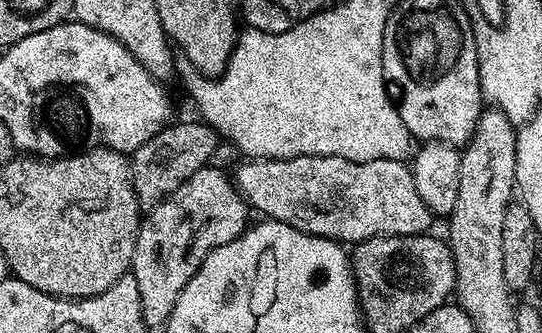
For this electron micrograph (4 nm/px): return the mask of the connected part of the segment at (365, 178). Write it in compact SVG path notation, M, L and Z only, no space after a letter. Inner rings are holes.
M299 155L291 159L245 159L235 173L235 184L250 210L261 212L262 218L282 221L304 233L326 237L338 243L356 243L372 237L415 237L430 232L429 224L435 215L419 199L415 191L413 170L405 161L375 159L352 161L342 157Z

